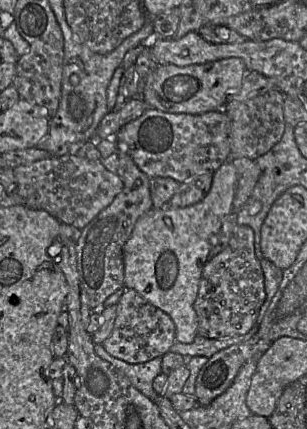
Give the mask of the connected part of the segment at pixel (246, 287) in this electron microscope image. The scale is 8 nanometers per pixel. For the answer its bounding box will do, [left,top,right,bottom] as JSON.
[194,225,265,339]

